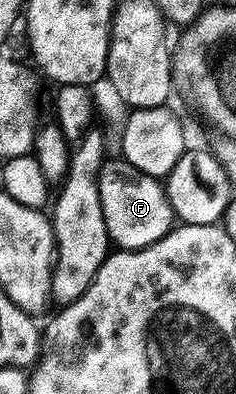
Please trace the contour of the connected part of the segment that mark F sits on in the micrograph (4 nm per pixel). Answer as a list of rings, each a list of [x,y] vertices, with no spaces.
[[[102,161],[96,176],[103,220],[107,224],[110,239],[123,250],[141,250],[145,246],[155,244],[175,226],[173,210],[165,199],[162,183],[129,162],[109,161]]]

